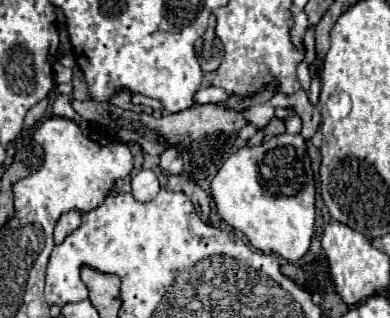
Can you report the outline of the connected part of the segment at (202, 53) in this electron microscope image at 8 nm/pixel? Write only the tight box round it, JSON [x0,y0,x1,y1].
[195,17,221,73]

